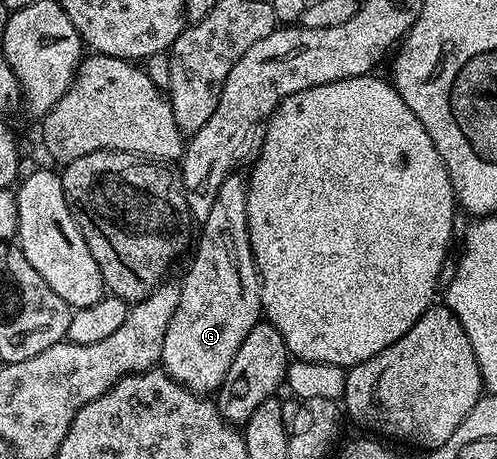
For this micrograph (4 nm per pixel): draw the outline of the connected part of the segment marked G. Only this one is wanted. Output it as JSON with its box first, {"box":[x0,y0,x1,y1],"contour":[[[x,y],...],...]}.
{"box":[160,173,262,393],"contour":[[[240,173],[226,176],[218,189],[218,197],[214,197],[210,217],[202,221],[200,240],[197,243],[195,240],[191,252],[192,264],[180,283],[178,309],[174,309],[170,329],[166,329],[160,358],[162,370],[197,393],[219,392],[238,349],[242,349],[242,341],[246,341],[250,329],[262,319],[260,275],[252,256],[247,204],[245,176]]]}

